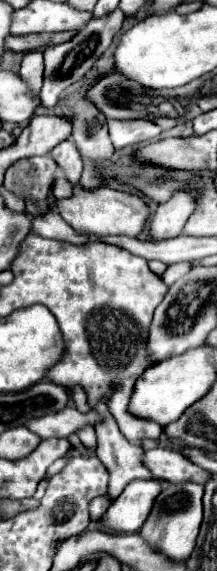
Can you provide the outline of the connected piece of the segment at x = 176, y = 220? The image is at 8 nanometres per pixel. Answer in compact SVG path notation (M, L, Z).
M178 192L168 202L156 208L156 212L150 216L150 222L148 222L148 234L152 242L174 238L182 232L186 220L194 210L192 198L194 196L188 192Z

